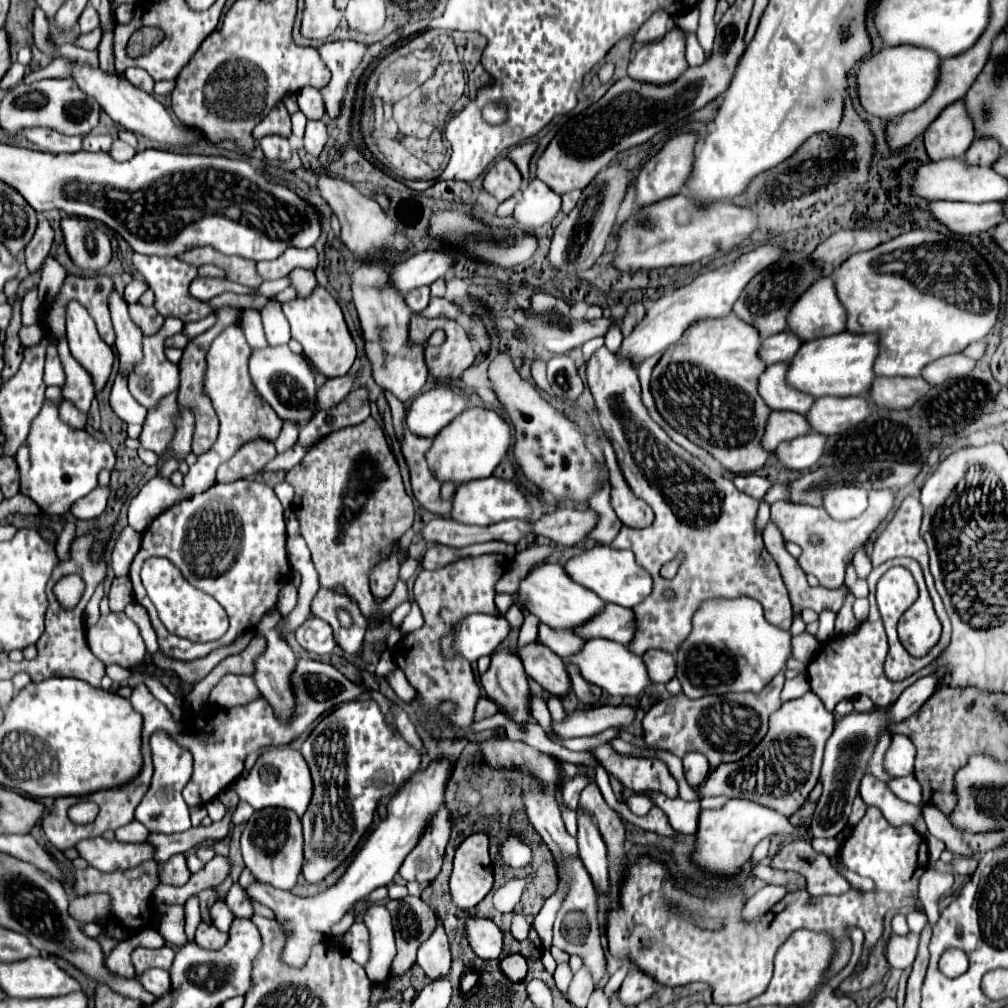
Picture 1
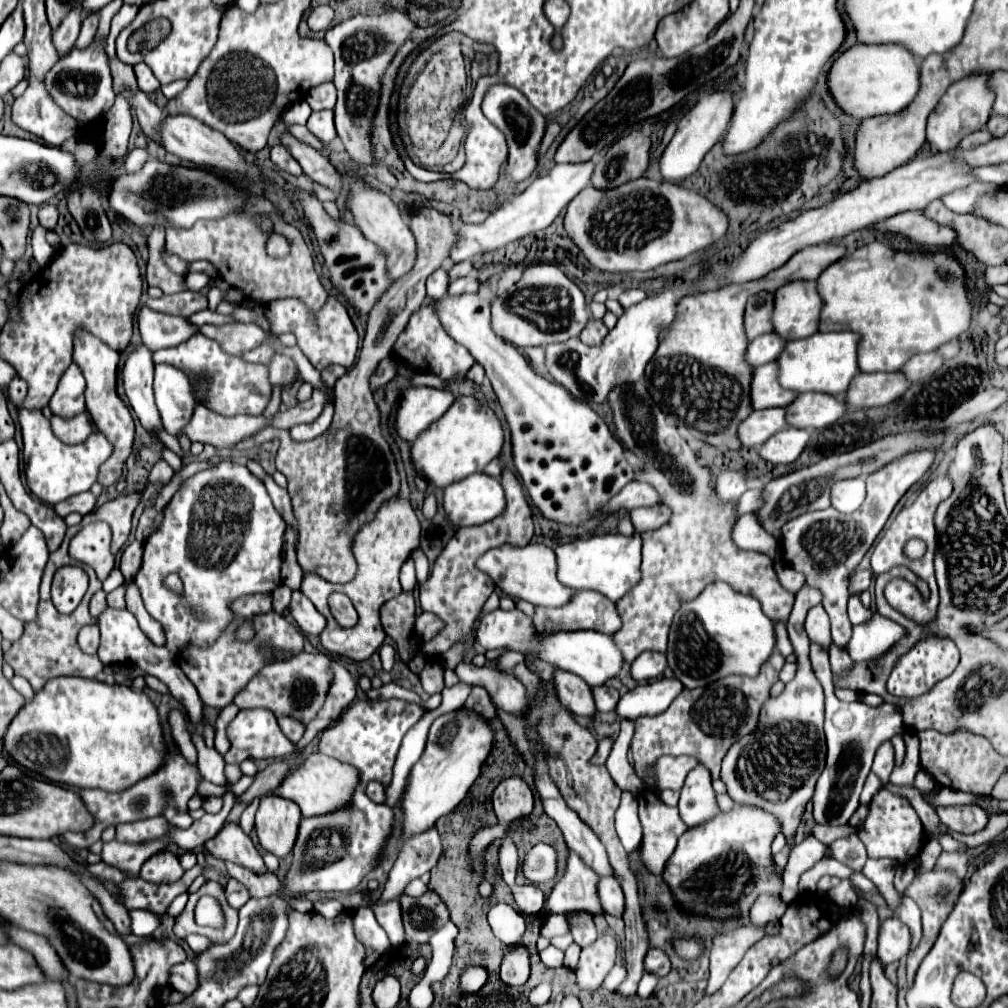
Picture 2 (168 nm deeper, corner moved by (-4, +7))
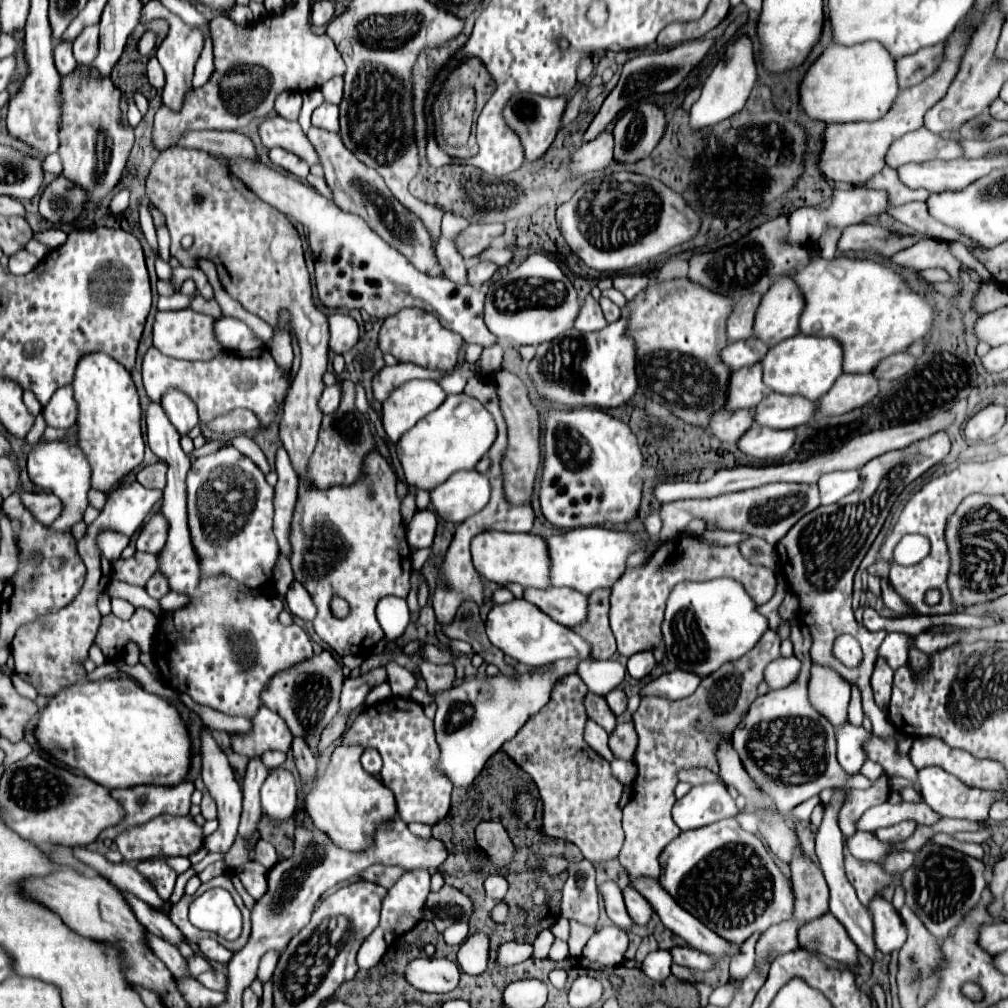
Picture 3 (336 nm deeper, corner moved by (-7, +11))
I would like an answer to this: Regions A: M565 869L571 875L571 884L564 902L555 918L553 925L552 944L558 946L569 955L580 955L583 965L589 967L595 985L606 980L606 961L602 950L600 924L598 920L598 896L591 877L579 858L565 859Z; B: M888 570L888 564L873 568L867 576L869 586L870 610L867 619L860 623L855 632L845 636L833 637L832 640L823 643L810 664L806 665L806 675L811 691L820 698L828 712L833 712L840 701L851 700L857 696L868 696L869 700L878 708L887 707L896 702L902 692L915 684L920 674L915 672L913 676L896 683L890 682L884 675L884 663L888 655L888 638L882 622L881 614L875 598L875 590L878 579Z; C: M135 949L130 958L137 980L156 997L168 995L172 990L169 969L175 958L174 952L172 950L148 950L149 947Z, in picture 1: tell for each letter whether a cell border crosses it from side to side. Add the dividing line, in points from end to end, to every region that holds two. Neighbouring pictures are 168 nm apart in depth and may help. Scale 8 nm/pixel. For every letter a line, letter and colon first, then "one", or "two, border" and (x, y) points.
A: one
B: one
C: two, border (168, 970), (160, 967), (150, 967), (136, 976)

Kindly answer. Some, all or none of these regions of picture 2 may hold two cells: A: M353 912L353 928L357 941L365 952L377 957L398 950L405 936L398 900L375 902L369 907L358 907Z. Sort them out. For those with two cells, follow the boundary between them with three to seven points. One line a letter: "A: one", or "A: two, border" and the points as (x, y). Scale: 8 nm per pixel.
A: two, border (369, 906), (375, 920), (384, 930), (391, 948)

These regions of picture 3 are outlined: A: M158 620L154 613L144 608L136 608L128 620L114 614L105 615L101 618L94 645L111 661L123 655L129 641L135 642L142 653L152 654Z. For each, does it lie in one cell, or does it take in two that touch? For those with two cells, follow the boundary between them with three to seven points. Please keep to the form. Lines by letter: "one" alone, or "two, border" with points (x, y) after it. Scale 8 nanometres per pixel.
A: one

